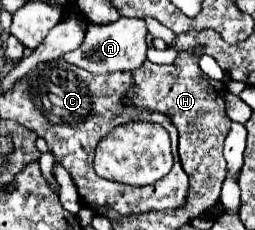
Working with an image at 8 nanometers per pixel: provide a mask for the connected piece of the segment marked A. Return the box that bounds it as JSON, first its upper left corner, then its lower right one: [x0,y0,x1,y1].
[64,18,146,74]

